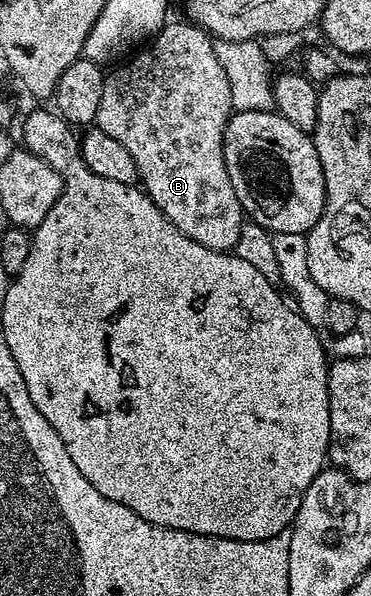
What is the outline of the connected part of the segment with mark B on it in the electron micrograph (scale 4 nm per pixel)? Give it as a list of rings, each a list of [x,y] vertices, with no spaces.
[[[184,20],[185,22],[173,21],[166,21],[163,29],[155,35],[152,41],[140,52],[137,52],[142,52],[142,54],[134,53],[128,59],[130,62],[126,66],[121,66],[118,70],[113,71],[110,69],[106,73],[105,83],[103,84],[103,100],[99,100],[99,112],[97,113],[95,126],[102,133],[117,140],[119,144],[123,144],[124,148],[127,148],[131,158],[137,165],[136,173],[139,175],[140,185],[145,193],[149,195],[149,199],[157,205],[159,212],[163,212],[163,216],[167,216],[167,220],[171,220],[171,224],[175,224],[175,228],[179,228],[179,232],[183,232],[185,236],[199,244],[203,244],[207,248],[229,252],[234,249],[236,242],[239,240],[240,230],[243,225],[243,211],[239,204],[239,196],[235,196],[235,188],[231,188],[231,176],[227,176],[227,168],[225,167],[225,129],[231,115],[234,113],[231,100],[231,85],[228,84],[223,65],[220,64],[219,57],[216,56],[215,42],[209,31],[202,30],[200,26],[189,20]]]

